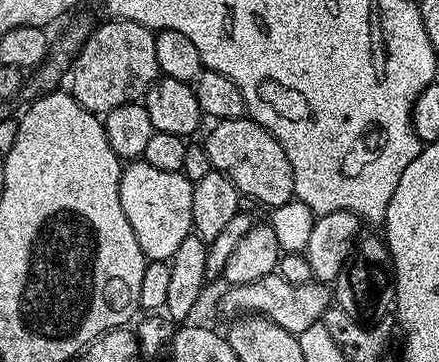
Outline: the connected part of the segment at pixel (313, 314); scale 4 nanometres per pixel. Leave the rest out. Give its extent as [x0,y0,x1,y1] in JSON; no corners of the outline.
[223,272,333,335]

